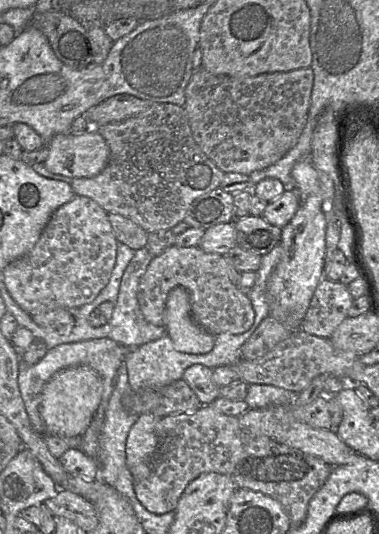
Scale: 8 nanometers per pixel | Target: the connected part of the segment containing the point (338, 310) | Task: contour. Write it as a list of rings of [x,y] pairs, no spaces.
[[[324,277],[313,294],[301,329],[310,335],[330,338],[347,318],[353,301],[347,286]]]

